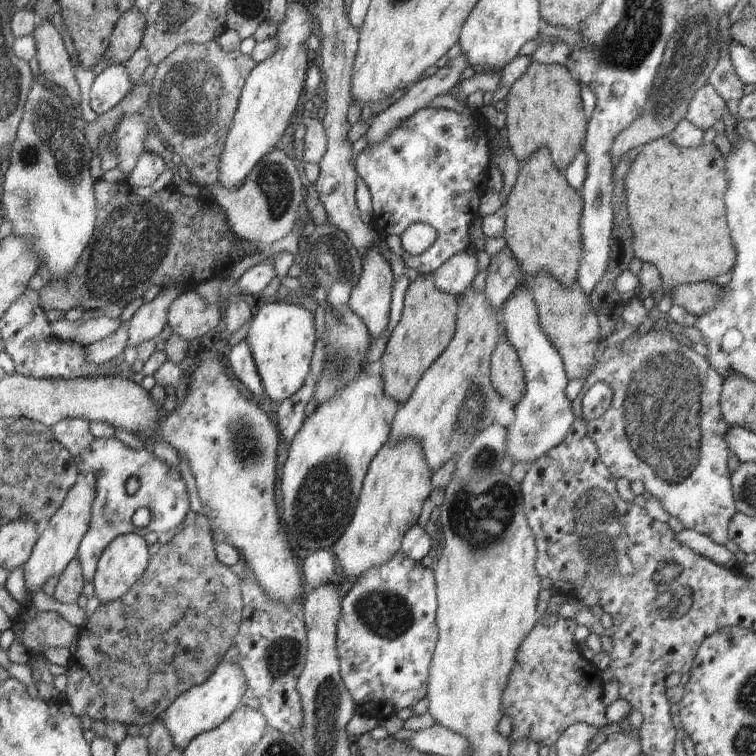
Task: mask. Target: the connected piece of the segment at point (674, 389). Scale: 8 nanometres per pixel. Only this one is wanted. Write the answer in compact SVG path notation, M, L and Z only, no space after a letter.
M667 329L632 334L626 340L599 351L595 365L584 380L582 392L572 401L576 419L582 417L582 397L594 386L596 380L606 382L612 389L610 407L599 418L584 421L586 432L598 449L600 460L616 479L626 478L629 482L640 480L670 516L676 516L686 529L707 536L718 545L725 546L728 524L737 513L728 456L730 450L724 436L728 424L719 407L723 389L723 378L716 372L709 359L694 349L680 344Z

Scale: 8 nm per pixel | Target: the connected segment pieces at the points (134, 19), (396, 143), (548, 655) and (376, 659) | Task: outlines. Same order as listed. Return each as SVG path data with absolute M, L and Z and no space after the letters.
M134 6L124 14L123 18L120 18L109 39L109 46L105 53L108 66L127 62L141 48L144 30L144 14Z
M424 108L417 111L402 125L393 129L381 144L363 150L354 163L356 173L364 179L372 195L372 219L370 225L378 238L401 235L417 223L428 224L437 232L434 243L420 255L406 253L403 256L406 267L420 275L430 275L438 270L449 258L466 251L471 245L470 226L479 216L478 207L488 190L489 180L489 129L477 127L475 117L446 108Z
M545 612L521 643L516 665L512 668L508 685L503 693L503 716L512 717L513 732L509 736L510 740L530 738L540 747L550 747L575 723L585 723L598 730L609 724L605 706L602 703L604 683L601 670L583 658L580 645L575 638L577 628L578 625L574 619L564 619L558 614Z
M398 550L382 566L372 566L356 578L341 602L336 648L342 682L352 700L355 700L359 712L383 722L402 708L412 708L427 695L430 663L439 638L436 616L437 587L434 572L421 562L408 558L402 550Z

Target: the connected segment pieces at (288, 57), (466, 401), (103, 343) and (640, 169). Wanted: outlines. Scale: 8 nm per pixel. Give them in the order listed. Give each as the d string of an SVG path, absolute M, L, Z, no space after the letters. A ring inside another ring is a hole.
M288 3L284 21L277 26L278 51L257 64L242 88L218 166L217 182L224 189L232 191L241 188L256 164L276 148L276 144L291 124L297 102L306 91L305 78L314 60L306 41L316 32L315 21L308 13L307 7L299 3Z
M470 286L462 292L462 300L457 303L456 330L448 348L422 374L414 393L406 403L400 405L393 419L389 438L396 441L413 439L419 443L424 461L432 473L442 464L446 464L450 458L464 452L474 442L474 438L490 424L496 422L507 427L513 421L513 409L496 394L490 376L492 352L500 340L497 313L486 300L484 291L474 290Z
M125 324L109 338L94 342L85 348L85 358L94 365L104 365L122 356L129 335Z
M669 137L658 138L654 142L641 145L641 150L635 160L630 163L630 172L626 176L625 187L627 190L627 211L629 214L629 225L632 228L632 250L636 258L640 258L643 262L652 263L660 273L664 287L667 289L676 288L676 286L685 284L696 284L699 282L711 281L720 274L726 274L734 268L736 264L736 250L731 241L729 228L726 218L726 206L724 204L724 192L728 190L728 178L726 170L724 170L725 158L722 152L714 143L701 144L696 148L680 148L674 142L670 142Z

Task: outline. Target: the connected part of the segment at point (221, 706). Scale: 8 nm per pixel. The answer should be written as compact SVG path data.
M221 661L206 682L192 686L180 694L158 719L168 728L174 746L183 751L196 735L214 730L226 718L230 718L232 712L241 705L244 692L246 692L246 678L240 666Z

